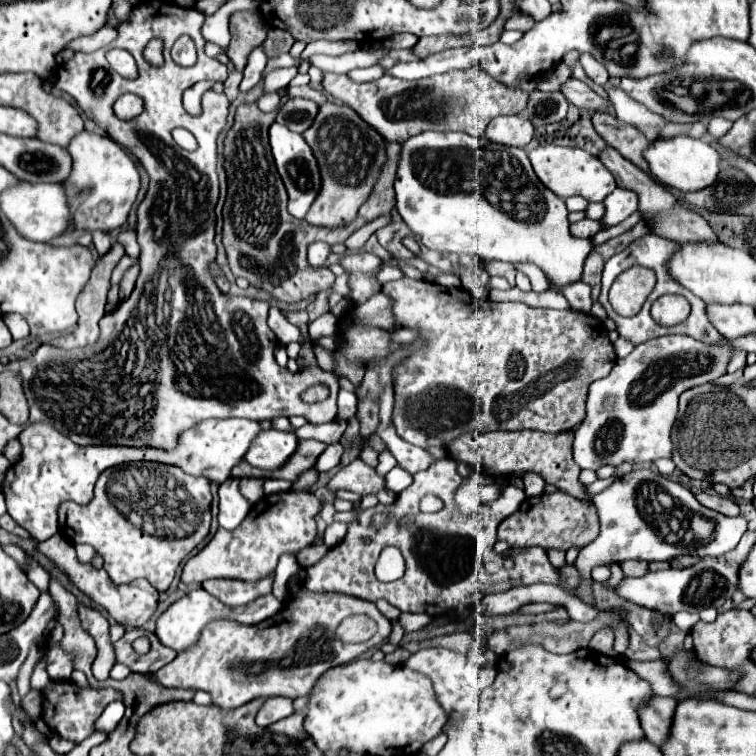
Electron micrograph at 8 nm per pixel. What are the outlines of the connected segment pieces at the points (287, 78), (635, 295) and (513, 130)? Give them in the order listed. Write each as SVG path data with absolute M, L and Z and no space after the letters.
M275 69L265 79L265 93L287 89L287 85L291 83L293 77L295 77L295 69Z
M643 267L625 269L609 289L609 303L619 315L631 317L639 313L639 307L643 307L653 287L655 287L655 273L651 273L651 269Z
M523 115L495 117L487 125L487 139L501 145L525 147L533 139L533 125Z

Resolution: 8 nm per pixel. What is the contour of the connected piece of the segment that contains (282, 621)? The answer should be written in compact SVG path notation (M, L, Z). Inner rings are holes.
M301 583L301 585L289 589L289 597L287 597L283 609L263 623L257 623L257 625L241 625L241 623L231 623L231 621L209 623L205 627L205 631L201 633L199 643L195 647L191 647L189 651L179 653L169 665L159 669L155 673L155 681L163 687L209 691L215 705L219 705L221 709L237 709L259 697L283 695L289 699L297 699L301 695L307 695L313 689L315 681L327 669L361 657L371 647L383 643L389 637L389 633L391 633L391 621L385 615L381 615L381 611L375 607L375 603L369 603L369 601L363 601L357 597L347 597L341 593L311 593ZM355 613L365 613L365 615L373 617L377 621L379 629L365 643L343 645L339 639L335 639L335 627L341 623L341 619L345 619L347 615L355 615Z

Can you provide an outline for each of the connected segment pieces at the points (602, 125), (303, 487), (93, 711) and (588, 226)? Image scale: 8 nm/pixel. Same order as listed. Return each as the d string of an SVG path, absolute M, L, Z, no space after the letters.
M593 113L593 125L607 145L617 149L625 159L651 175L647 161L643 161L643 149L647 149L649 141L637 127L621 123L617 117L607 113Z
M315 468L310 469L307 473L304 473L295 483L294 491L307 492L309 488L317 481L317 470Z
M55 681L51 683L43 693L43 713L45 721L59 733L61 737L69 741L83 741L95 731L95 721L103 713L103 705L109 705L113 701L121 699L121 695L113 689L79 689L73 681Z
M583 219L579 223L571 225L571 233L575 233L575 237L593 237L595 233L599 233L603 227L603 221L591 221L591 219Z

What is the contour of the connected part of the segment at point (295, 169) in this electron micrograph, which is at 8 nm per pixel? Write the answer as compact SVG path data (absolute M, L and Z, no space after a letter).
M279 123L271 125L269 143L271 143L277 171L287 187L287 193L289 193L289 213L295 219L305 219L307 209L311 209L311 205L315 203L315 197L319 195L319 189L321 189L321 173L319 173L319 165L315 161L315 155L311 153L311 147L303 139L303 135L293 133L285 125L279 125Z

